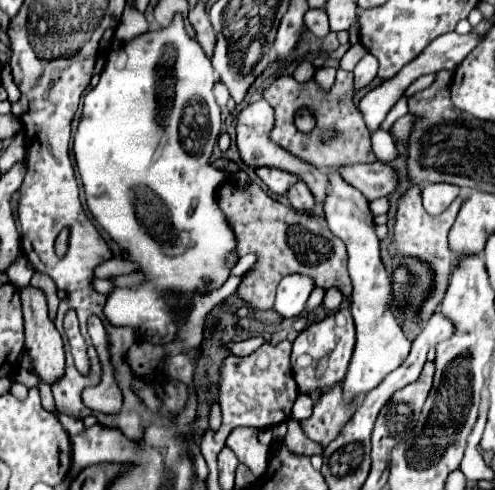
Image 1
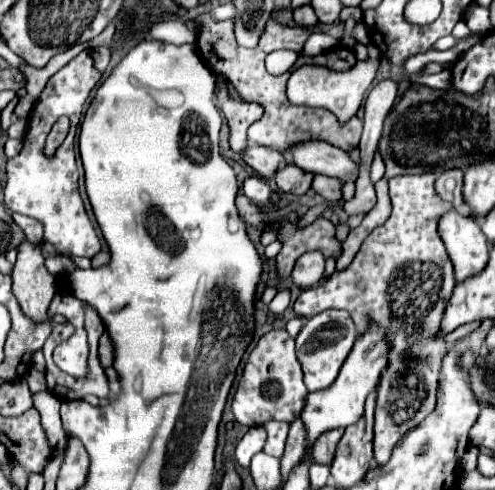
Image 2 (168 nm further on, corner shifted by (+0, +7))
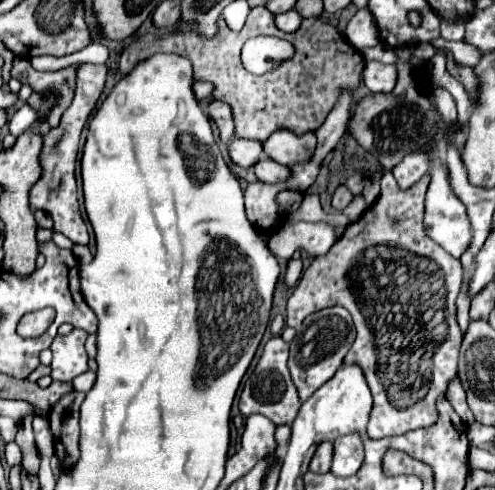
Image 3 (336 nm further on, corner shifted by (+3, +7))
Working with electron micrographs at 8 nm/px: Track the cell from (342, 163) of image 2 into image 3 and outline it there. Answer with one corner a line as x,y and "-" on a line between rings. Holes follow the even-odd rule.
286,129
272,133
266,141
264,141
264,153
282,163
282,165
296,165
302,161
310,161
310,155
314,155
316,149
316,135
314,133
306,133
306,135
294,135

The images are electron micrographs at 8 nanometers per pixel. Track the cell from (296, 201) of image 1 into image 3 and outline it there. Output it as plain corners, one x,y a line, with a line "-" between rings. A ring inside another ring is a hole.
272,159
258,161
256,167
254,167
254,173
264,183
278,183
278,181
288,181
290,179
290,167
278,165

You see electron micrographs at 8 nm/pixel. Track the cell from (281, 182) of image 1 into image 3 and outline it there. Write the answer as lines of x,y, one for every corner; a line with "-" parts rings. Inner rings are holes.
238,137
232,139
228,145
228,151
230,151
230,159
244,169
254,167
264,157
262,143
250,141
250,139
238,139

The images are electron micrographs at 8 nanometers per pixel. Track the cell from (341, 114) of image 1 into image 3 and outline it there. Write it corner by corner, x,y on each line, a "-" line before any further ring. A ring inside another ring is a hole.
254,7
248,15
248,21
242,31
230,31
224,21
218,21
218,33
214,37
202,37
194,33
194,29
174,29
164,31
158,35
138,35
120,57
120,71
128,73
132,65
136,65
140,59
146,59
154,53
178,53
182,57
188,57
194,67
194,77
198,81
210,81
216,85
214,97
218,101
224,101
232,107
234,123
236,123
236,137
254,139
254,141
266,141
270,133
278,129
290,129
292,133
312,133
316,131
326,115
330,113
332,105
338,99
338,93
342,89
356,89
360,85
364,59
358,49
354,49
336,27
322,23
320,19
304,19
300,29
294,33
282,33
274,25
274,13
270,13
266,7
-
256,35
272,35
282,37
290,41
296,49
292,59
282,61
276,69
264,73
264,75
252,75
244,69
240,61
240,49
242,43
246,43
250,37

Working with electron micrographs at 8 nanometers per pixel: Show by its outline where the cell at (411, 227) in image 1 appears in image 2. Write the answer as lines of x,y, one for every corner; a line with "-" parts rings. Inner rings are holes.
435,173
391,177
389,195
393,203
393,213
389,221
383,227
377,227
363,241
359,253
355,255
355,259
347,269
335,271
315,287
303,289
297,301
293,303
295,313
301,317
313,317
325,309
345,309
349,311
351,319
357,325
357,335
365,333
365,329
371,323
385,329
385,335
389,337
387,339
389,361
377,385
377,407
375,407
375,461
381,465
389,461
393,445
435,409
441,361
451,347
445,343
443,337
439,337
439,331
445,307
453,295
455,273
453,263
445,251
445,245
437,233
437,215
441,215
445,209
451,209
451,205
447,205
447,201
443,201
435,193
435,179
437,179

